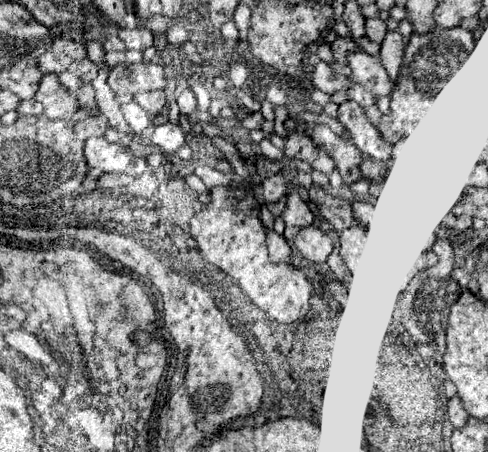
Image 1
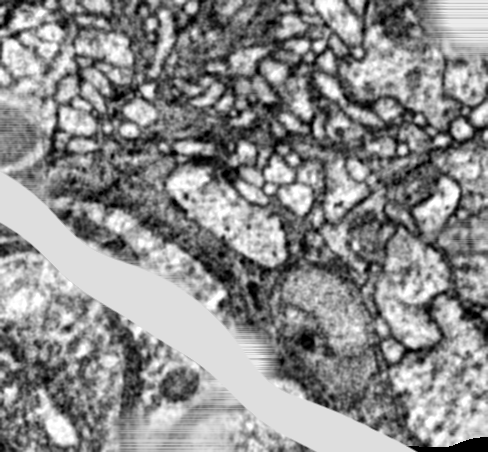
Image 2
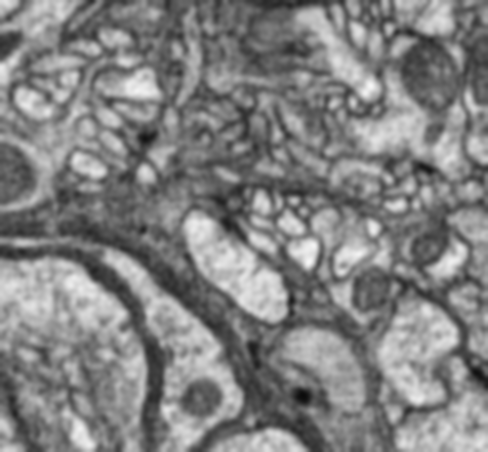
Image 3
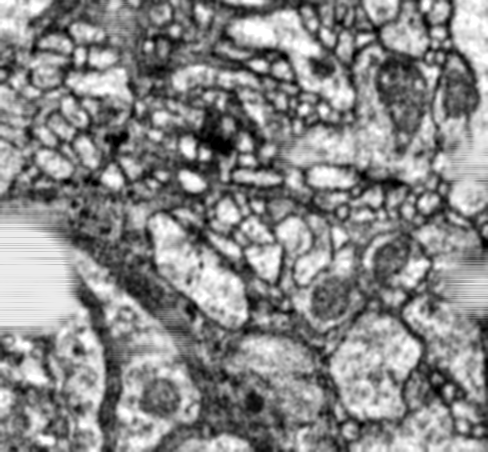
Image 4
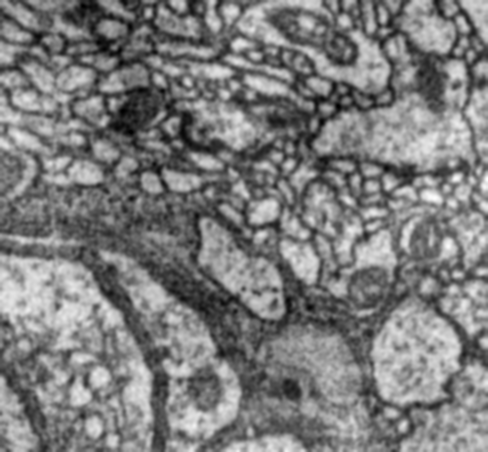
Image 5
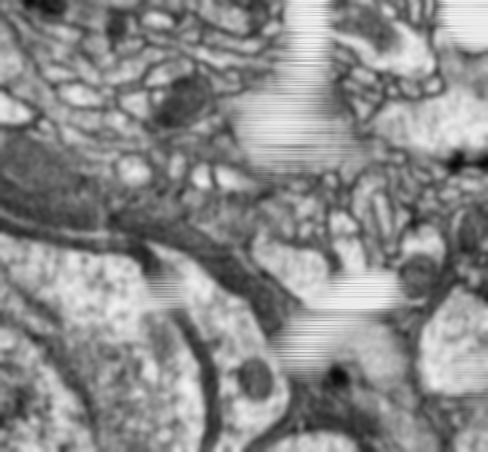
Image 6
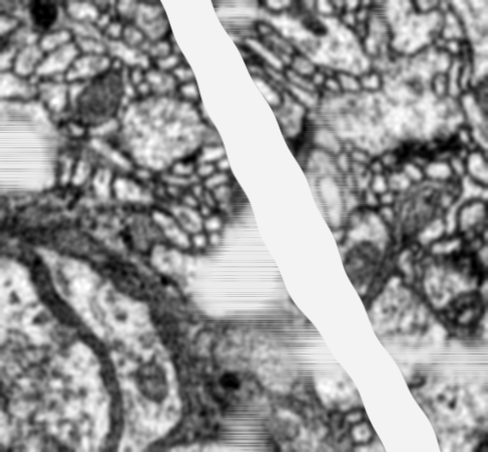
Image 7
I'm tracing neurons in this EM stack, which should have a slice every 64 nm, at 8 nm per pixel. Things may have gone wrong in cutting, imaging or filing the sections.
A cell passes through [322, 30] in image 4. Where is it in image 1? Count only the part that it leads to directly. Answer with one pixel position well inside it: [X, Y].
[376, 27]

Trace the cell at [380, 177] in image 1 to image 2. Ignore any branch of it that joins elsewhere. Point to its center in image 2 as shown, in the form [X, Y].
[418, 140]

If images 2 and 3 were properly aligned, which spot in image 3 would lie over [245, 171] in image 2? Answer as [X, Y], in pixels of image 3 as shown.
[258, 220]

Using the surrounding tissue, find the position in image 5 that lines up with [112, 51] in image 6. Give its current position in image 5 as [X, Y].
[66, 57]

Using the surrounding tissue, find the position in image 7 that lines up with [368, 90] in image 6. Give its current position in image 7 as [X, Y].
[309, 82]

